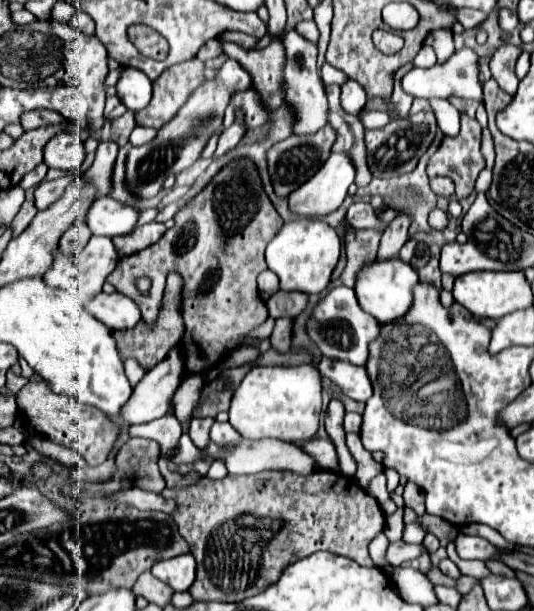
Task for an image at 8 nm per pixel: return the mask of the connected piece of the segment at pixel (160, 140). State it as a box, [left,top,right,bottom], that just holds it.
[126,58,252,198]

